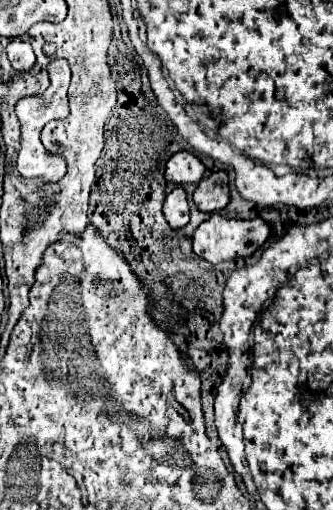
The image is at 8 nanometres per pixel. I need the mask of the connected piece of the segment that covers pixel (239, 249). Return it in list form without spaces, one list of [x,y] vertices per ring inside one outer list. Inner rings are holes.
[[[211,215],[193,233],[193,251],[195,255],[215,265],[221,261],[251,257],[265,243],[267,237],[269,237],[269,227],[265,225],[263,219],[227,219],[221,215]]]

